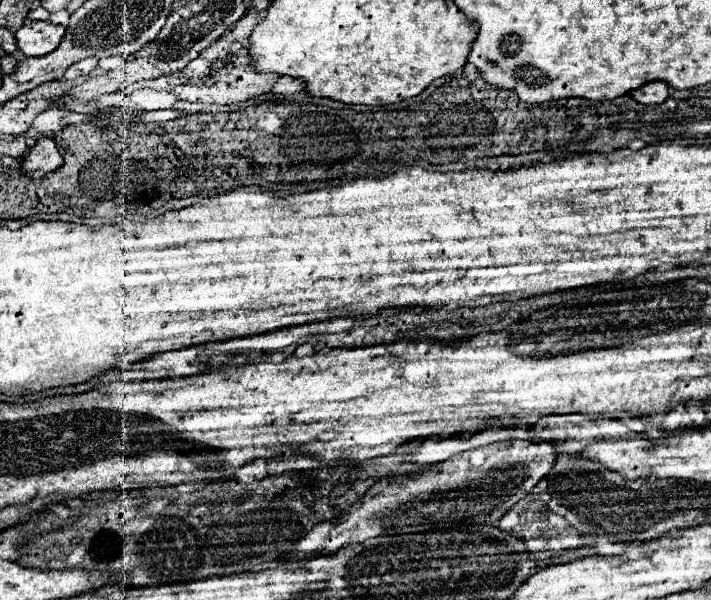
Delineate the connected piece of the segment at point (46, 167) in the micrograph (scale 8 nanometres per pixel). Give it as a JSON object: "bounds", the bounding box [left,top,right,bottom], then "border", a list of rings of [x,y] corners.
{"bounds":[22,138,64,178],"border":[[[40,138],[30,148],[28,156],[22,162],[24,174],[28,174],[30,178],[42,178],[44,174],[58,170],[62,164],[64,164],[64,160],[52,138]]]}

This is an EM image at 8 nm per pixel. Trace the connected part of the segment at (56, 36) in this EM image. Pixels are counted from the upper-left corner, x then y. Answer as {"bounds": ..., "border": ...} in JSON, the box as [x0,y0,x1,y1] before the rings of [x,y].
{"bounds":[16,20,64,56],"border":[[[30,20],[20,30],[16,30],[16,44],[24,56],[44,56],[60,44],[64,32],[64,26]]]}

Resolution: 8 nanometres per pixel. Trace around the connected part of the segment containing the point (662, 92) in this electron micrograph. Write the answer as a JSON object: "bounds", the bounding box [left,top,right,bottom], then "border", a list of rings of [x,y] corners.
{"bounds":[632,82,668,104],"border":[[[664,82],[644,84],[642,88],[632,90],[632,98],[640,104],[662,104],[668,98],[668,84]]]}

